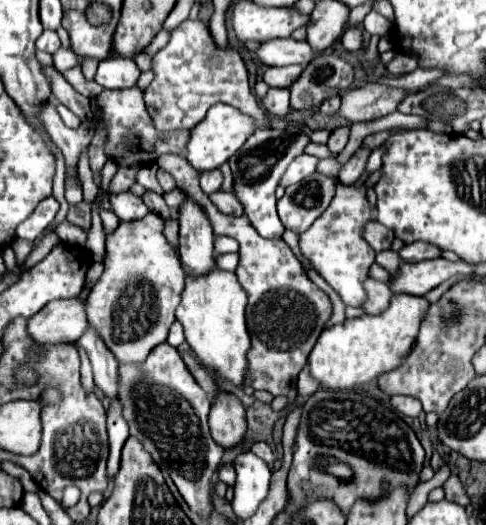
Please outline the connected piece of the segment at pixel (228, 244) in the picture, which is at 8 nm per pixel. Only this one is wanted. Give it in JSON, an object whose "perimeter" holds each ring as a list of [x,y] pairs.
{"perimeter":[[[216,236],[216,238],[214,238],[214,250],[216,250],[216,254],[238,252],[238,242],[236,242],[234,238],[226,238],[226,236]]]}

